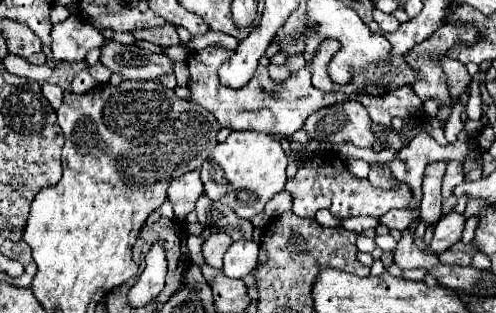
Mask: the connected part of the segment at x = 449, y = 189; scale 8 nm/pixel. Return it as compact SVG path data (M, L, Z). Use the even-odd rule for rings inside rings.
M449 160L449 162L447 162L447 172L445 172L445 178L443 178L443 190L441 190L443 200L447 200L447 198L453 194L453 188L455 188L461 180L463 180L461 162Z

